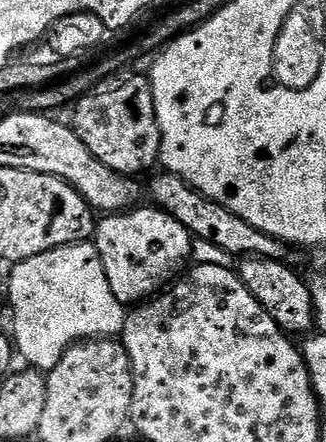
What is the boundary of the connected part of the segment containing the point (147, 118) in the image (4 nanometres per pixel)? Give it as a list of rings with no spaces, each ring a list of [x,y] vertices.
[[[146,77],[131,78],[116,90],[106,90],[92,92],[75,103],[75,135],[82,140],[85,148],[89,148],[89,152],[93,152],[93,156],[97,156],[97,160],[101,160],[101,164],[113,168],[113,172],[142,175],[142,170],[160,161],[159,149],[163,139],[155,118],[151,83]]]

